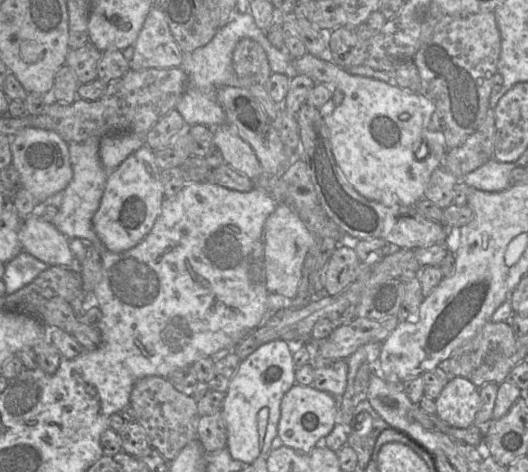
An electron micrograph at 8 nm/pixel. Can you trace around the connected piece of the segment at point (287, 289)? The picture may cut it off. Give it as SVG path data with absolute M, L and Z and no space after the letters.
M280 202L265 221L263 227L263 269L265 286L269 293L276 293L294 299L302 277L305 257L314 243L314 235L306 228L295 210Z

